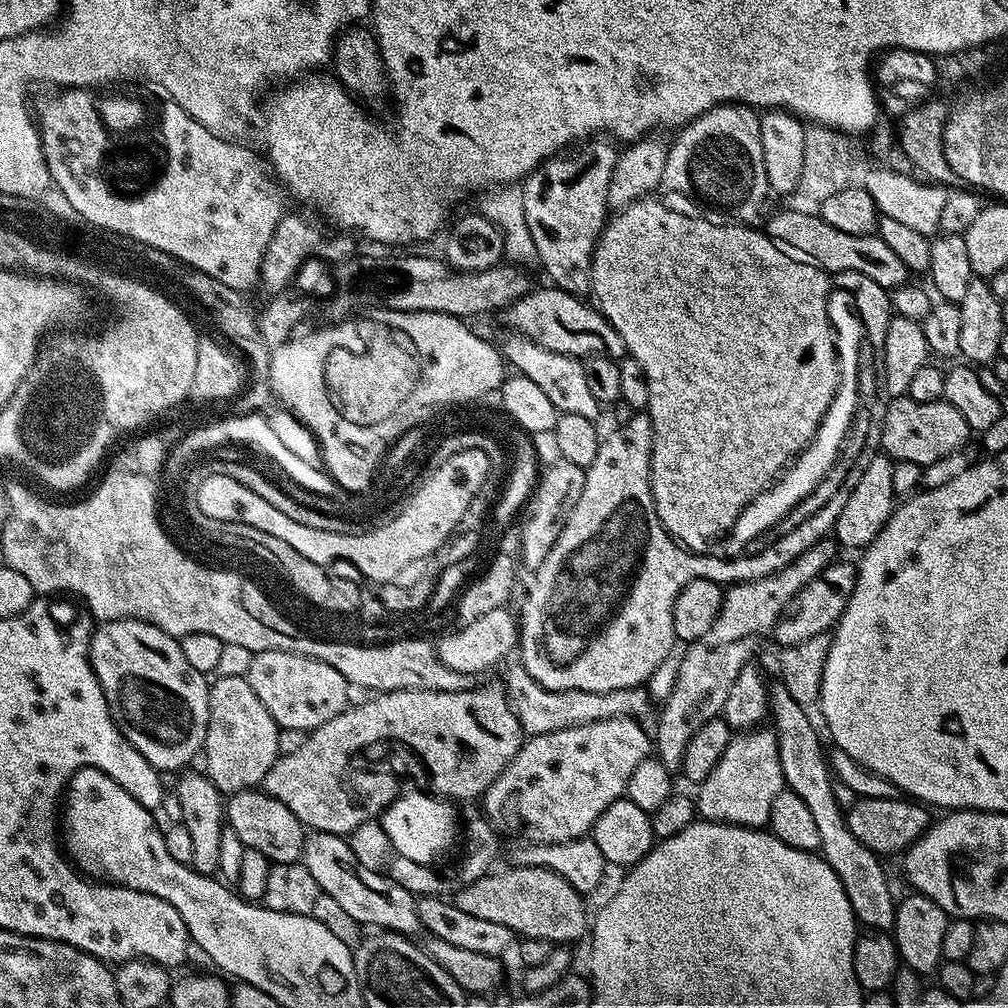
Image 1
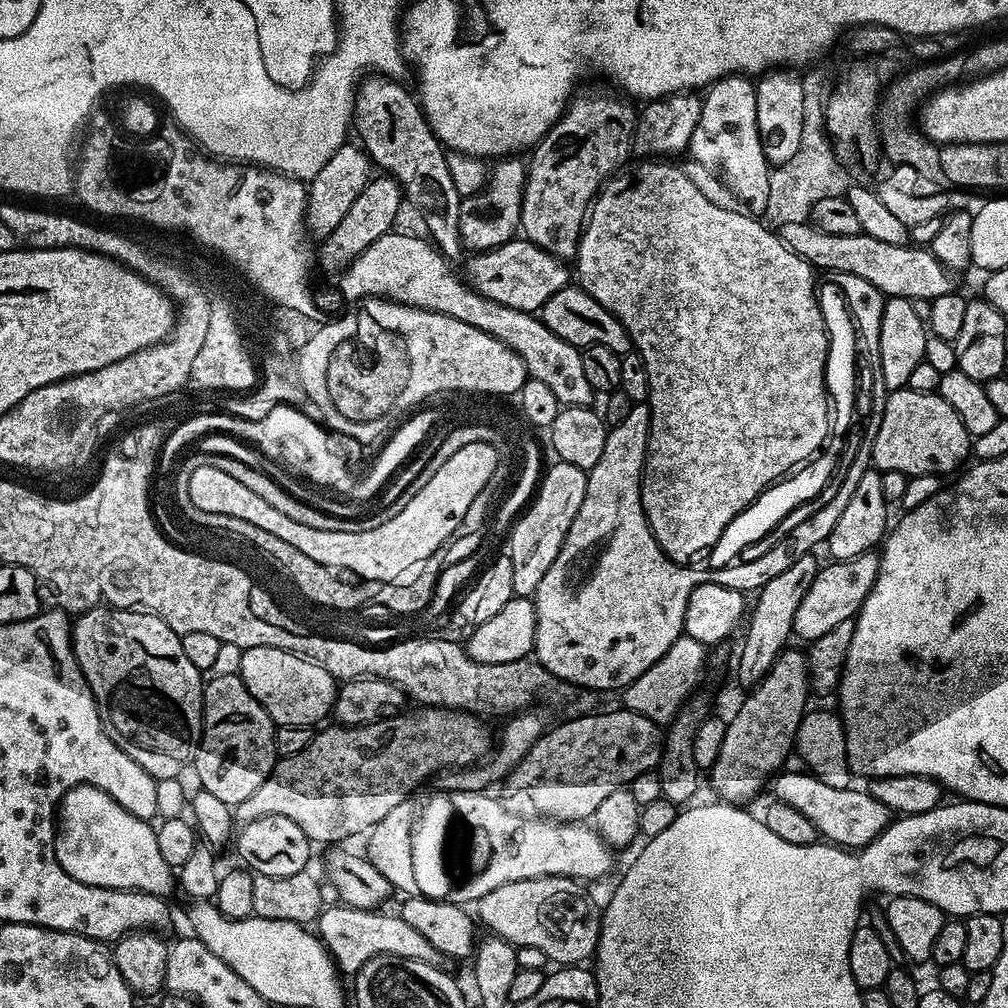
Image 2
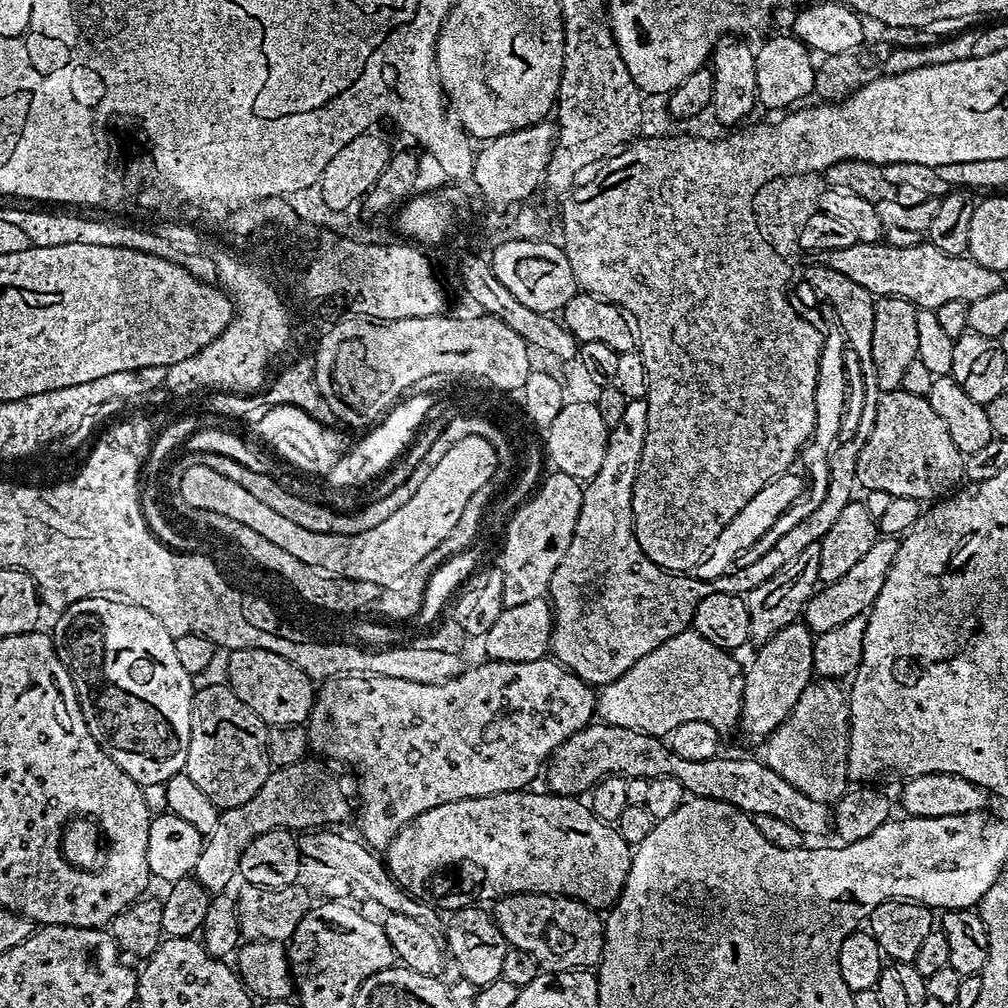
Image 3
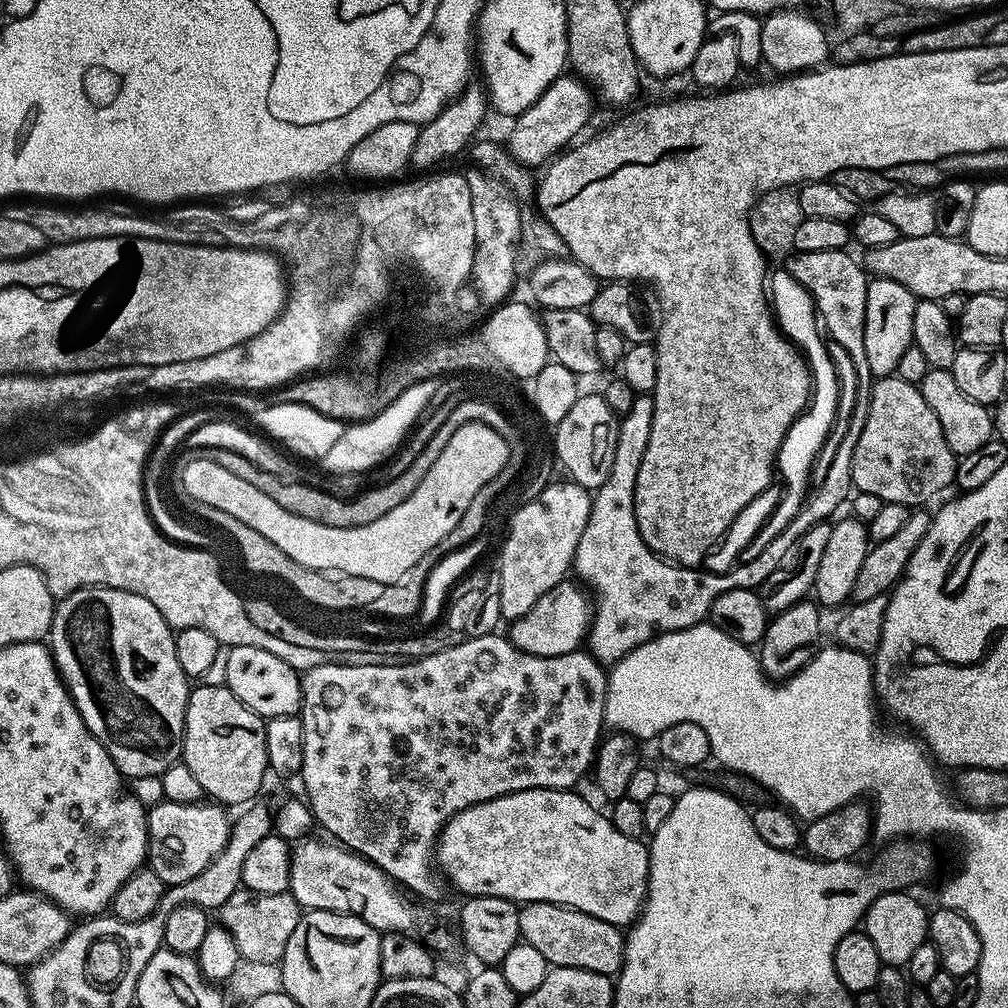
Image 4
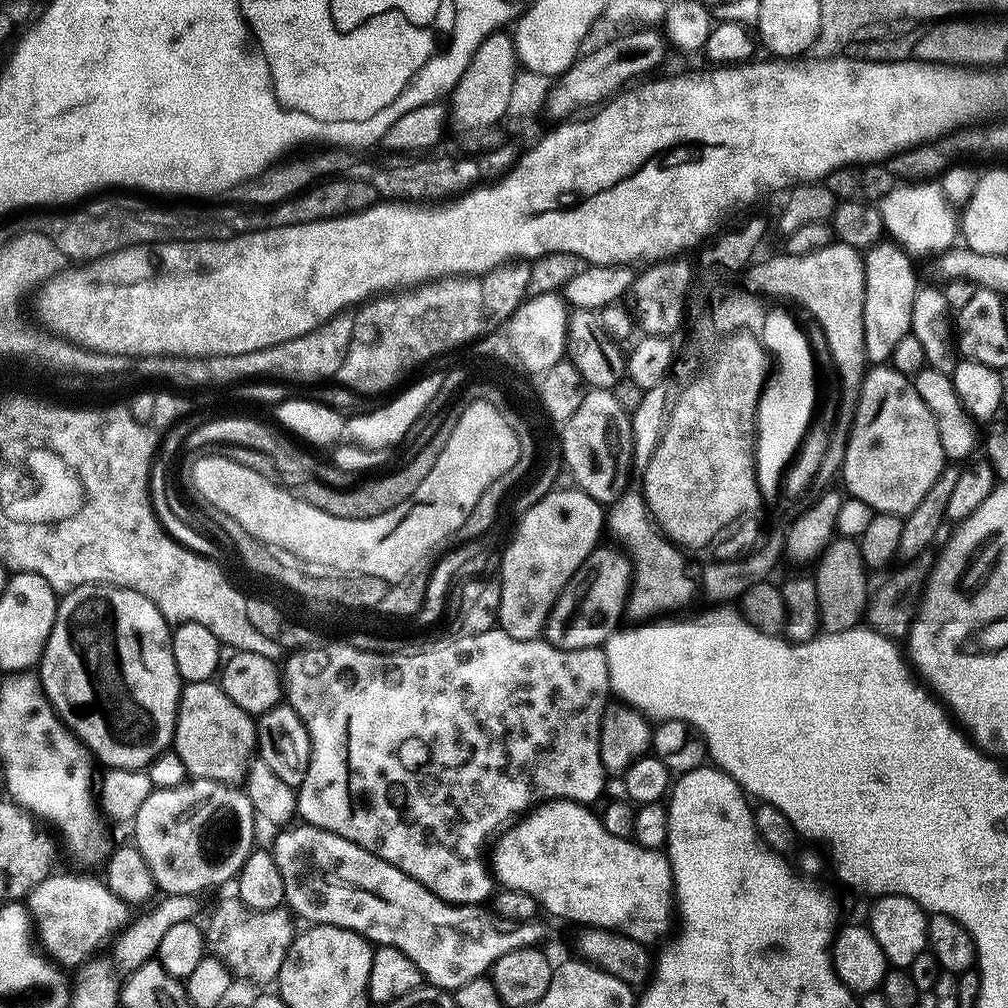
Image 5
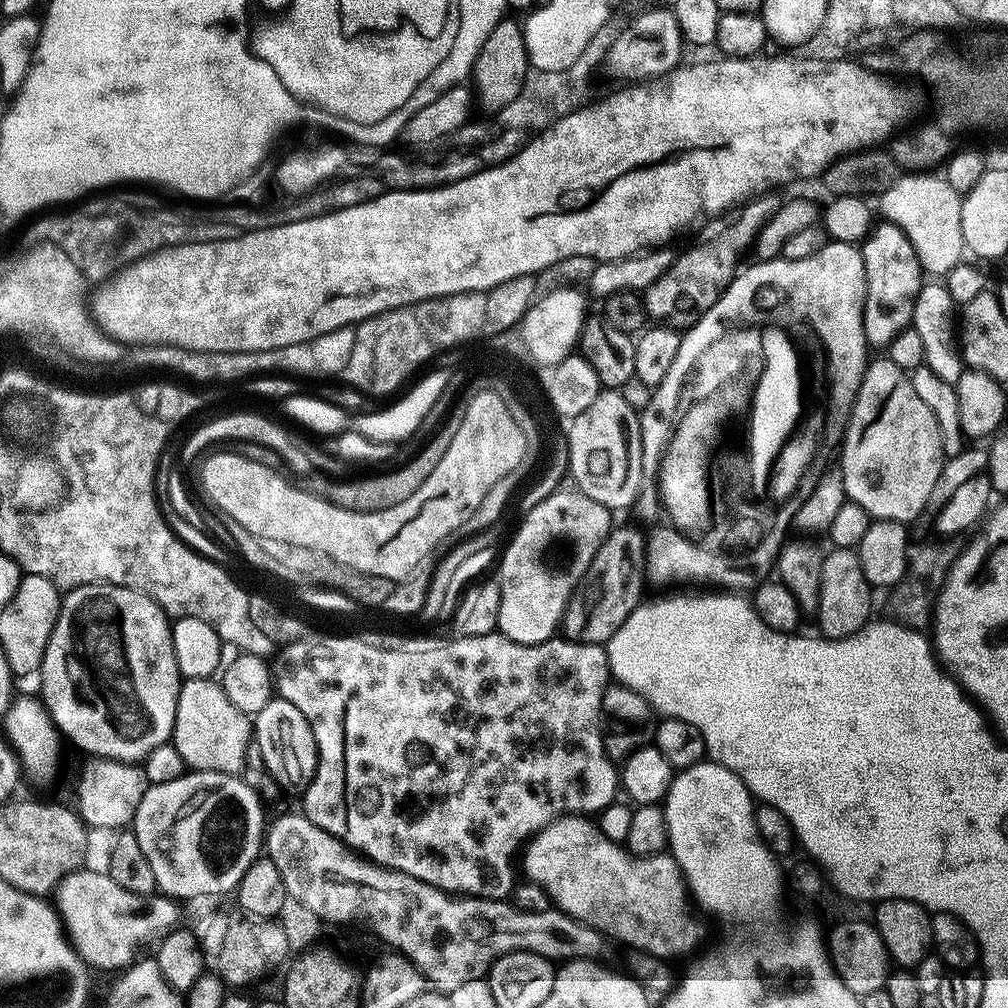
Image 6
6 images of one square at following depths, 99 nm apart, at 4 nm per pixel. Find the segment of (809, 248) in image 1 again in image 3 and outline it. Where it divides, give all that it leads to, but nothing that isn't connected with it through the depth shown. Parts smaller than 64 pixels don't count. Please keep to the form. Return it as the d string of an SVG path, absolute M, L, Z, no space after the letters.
M885 242L879 244L862 244L834 248L823 253L822 264L825 268L833 268L838 274L846 274L852 282L873 296L897 296L906 298L916 305L917 309L935 310L942 302L951 302L954 298L962 298L969 302L983 298L986 294L994 294L994 290L1005 287L1005 273L995 272L990 266L982 266L965 254L942 254L927 242L914 246L894 246Z

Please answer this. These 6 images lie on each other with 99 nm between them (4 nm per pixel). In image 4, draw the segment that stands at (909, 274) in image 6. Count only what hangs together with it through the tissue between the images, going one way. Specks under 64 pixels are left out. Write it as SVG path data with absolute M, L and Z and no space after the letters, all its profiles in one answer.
M885 276L869 279L862 345L862 364L867 368L869 377L893 375L902 354L906 354L906 350L913 347L914 310L917 301L918 297L906 290L902 282L894 282Z

